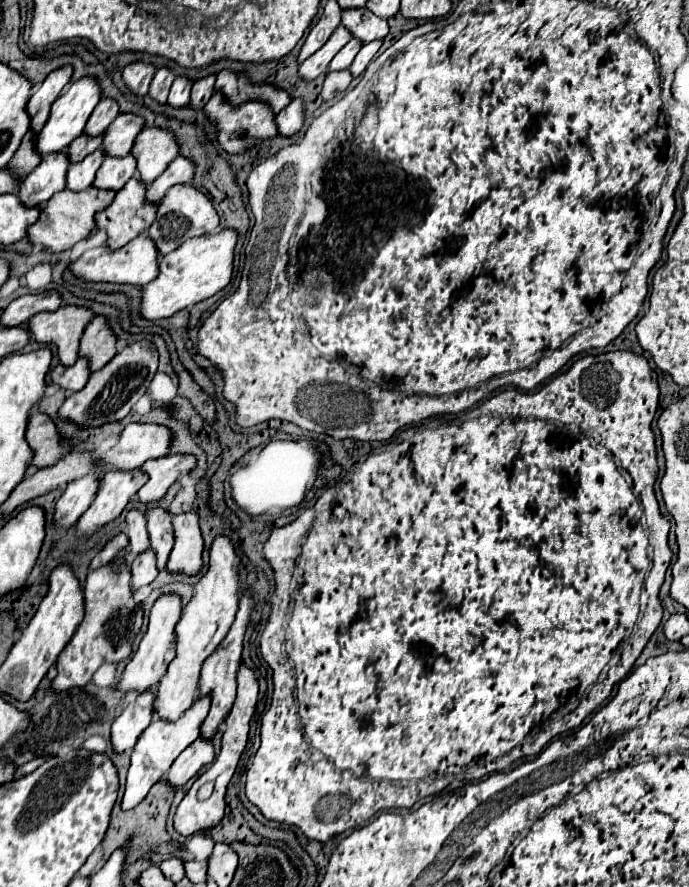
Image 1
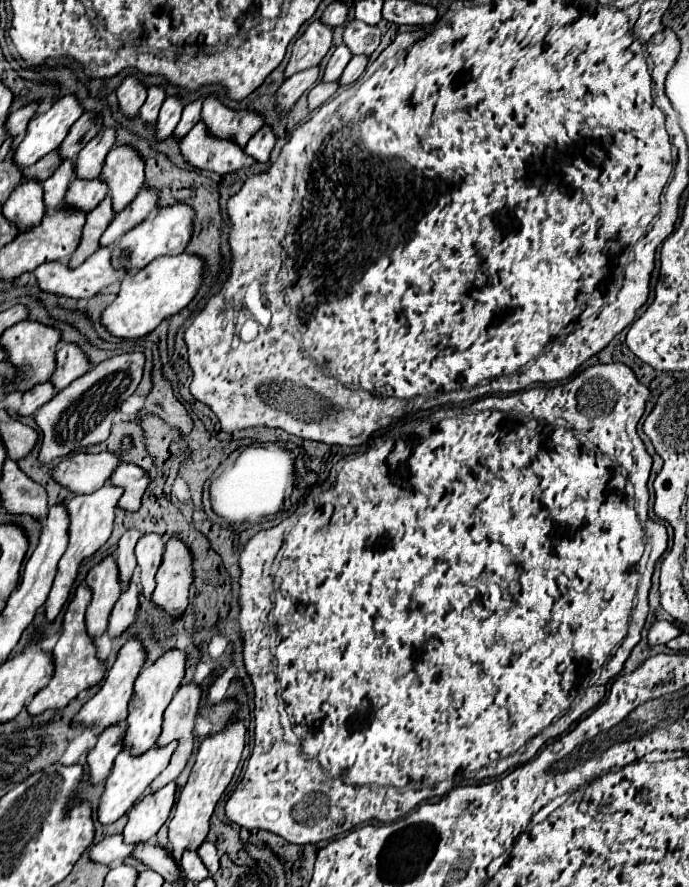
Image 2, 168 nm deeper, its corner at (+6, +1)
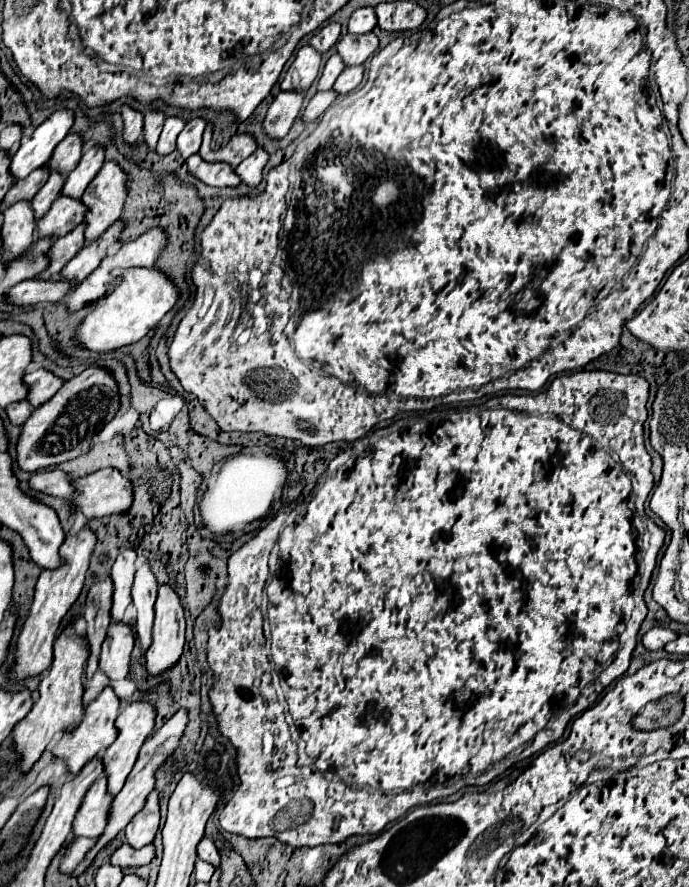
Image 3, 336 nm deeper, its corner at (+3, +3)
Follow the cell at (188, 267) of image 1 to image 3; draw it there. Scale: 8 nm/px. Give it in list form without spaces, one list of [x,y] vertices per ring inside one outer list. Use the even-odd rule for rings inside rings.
[[[133,267],[125,269],[119,279],[119,285],[109,295],[99,299],[97,307],[79,323],[73,335],[75,345],[95,353],[107,353],[131,345],[143,339],[179,299],[179,289],[159,269]]]

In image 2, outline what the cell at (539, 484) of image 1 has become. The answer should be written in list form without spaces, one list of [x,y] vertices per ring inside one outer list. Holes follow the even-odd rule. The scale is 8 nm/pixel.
[[[598,363],[598,365],[592,365],[592,367],[586,367],[586,369],[578,371],[566,385],[532,387],[532,389],[526,389],[522,393],[516,392],[504,397],[486,396],[490,397],[490,399],[502,399],[502,411],[500,409],[486,409],[486,411],[480,411],[480,413],[464,413],[460,417],[446,417],[446,419],[440,419],[440,421],[436,421],[436,419],[414,419],[414,421],[408,421],[404,425],[398,425],[398,427],[390,429],[386,433],[384,441],[376,441],[376,445],[372,445],[360,457],[356,457],[352,461],[346,461],[344,467],[340,469],[340,473],[336,475],[336,481],[328,489],[316,491],[316,493],[312,491],[310,499],[302,507],[299,506],[278,527],[264,529],[264,531],[256,533],[246,543],[244,553],[240,555],[242,577],[240,577],[240,617],[238,617],[238,623],[240,623],[240,631],[242,631],[242,637],[244,637],[244,665],[246,665],[250,677],[252,677],[252,683],[254,683],[256,727],[254,751],[252,751],[248,763],[246,763],[244,779],[238,783],[234,795],[230,795],[230,799],[226,801],[226,817],[230,821],[234,821],[234,823],[238,823],[240,827],[246,827],[246,829],[258,827],[258,829],[272,831],[272,833],[284,837],[288,843],[296,843],[296,845],[320,843],[320,841],[332,839],[332,837],[336,837],[340,833],[350,831],[352,827],[362,825],[362,823],[372,821],[372,819],[394,821],[398,817],[404,817],[408,811],[412,811],[422,799],[442,797],[450,789],[460,787],[466,781],[480,781],[480,779],[486,779],[486,777],[498,777],[506,769],[530,761],[548,739],[564,733],[578,717],[582,717],[586,711],[594,709],[600,703],[600,697],[604,697],[604,693],[606,693],[606,683],[622,671],[622,665],[628,659],[630,651],[641,640],[641,631],[649,611],[650,577],[652,577],[656,561],[660,559],[660,555],[668,547],[666,527],[662,523],[656,523],[656,521],[648,519],[647,483],[650,477],[650,467],[652,467],[652,457],[646,453],[646,447],[644,447],[644,443],[642,443],[642,439],[640,439],[640,435],[636,431],[636,425],[638,425],[638,421],[640,421],[640,417],[644,413],[644,405],[646,405],[648,395],[650,395],[648,387],[640,385],[640,381],[636,379],[634,371],[630,367],[626,367],[624,363],[610,363],[610,365],[600,365]],[[626,471],[628,471],[628,475],[626,475]],[[640,522],[643,529],[640,527]],[[644,533],[646,533],[645,545]],[[638,579],[640,579],[640,583],[638,583]],[[636,587],[638,587],[638,593],[636,593]],[[632,599],[634,599],[633,603]],[[630,611],[632,617],[630,617]],[[628,621],[629,629],[628,635],[626,635]],[[620,641],[622,642],[620,643]],[[618,643],[620,644],[618,645]],[[608,658],[610,658],[610,663],[606,663]],[[604,663],[606,663],[606,667],[604,667]],[[598,671],[599,674],[596,679],[593,680],[593,683],[590,682],[590,677],[596,675]],[[588,683],[590,683],[589,686]],[[558,713],[562,713],[562,715],[558,715]],[[556,715],[558,715],[558,719],[554,719]],[[552,719],[554,719],[554,723],[552,723]],[[556,729],[564,729],[564,731],[556,731]],[[496,759],[498,759],[498,763],[494,763]],[[474,771],[478,771],[478,773],[474,773]],[[440,781],[446,781],[446,787],[434,787]],[[364,785],[368,785],[368,787],[364,787]],[[388,785],[390,787],[398,787],[398,789],[410,787],[414,791],[388,791]]]

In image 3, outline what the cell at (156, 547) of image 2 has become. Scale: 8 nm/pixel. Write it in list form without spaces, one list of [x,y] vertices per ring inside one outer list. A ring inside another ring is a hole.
[[[143,561],[135,573],[135,583],[131,589],[133,605],[137,609],[137,623],[135,623],[135,639],[141,643],[141,655],[149,649],[151,643],[151,629],[153,629],[153,605],[157,599],[157,581],[149,569],[149,563]]]

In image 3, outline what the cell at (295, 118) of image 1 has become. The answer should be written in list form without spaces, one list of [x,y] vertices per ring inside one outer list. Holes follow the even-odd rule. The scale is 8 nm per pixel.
[[[257,149],[251,157],[247,157],[237,169],[235,173],[241,177],[241,183],[249,185],[249,187],[257,187],[263,179],[263,167],[267,165],[269,155],[263,149]]]

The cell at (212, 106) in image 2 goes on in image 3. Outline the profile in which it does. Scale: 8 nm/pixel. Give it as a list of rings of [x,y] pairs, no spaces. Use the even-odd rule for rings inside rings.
[[[207,125],[199,155],[205,161],[211,161],[211,163],[217,163],[217,161],[229,163],[233,169],[257,149],[257,143],[255,143],[255,139],[251,135],[235,135],[231,141],[227,141],[219,149],[211,149],[211,137],[213,137],[213,127]]]

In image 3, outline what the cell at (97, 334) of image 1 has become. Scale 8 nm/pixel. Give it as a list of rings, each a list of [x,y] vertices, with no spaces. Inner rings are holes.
[[[37,369],[37,371],[29,373],[29,375],[25,375],[23,381],[29,387],[27,401],[33,407],[39,407],[39,405],[47,403],[63,385],[63,381],[59,377],[55,377],[53,373],[47,373],[45,369]]]

